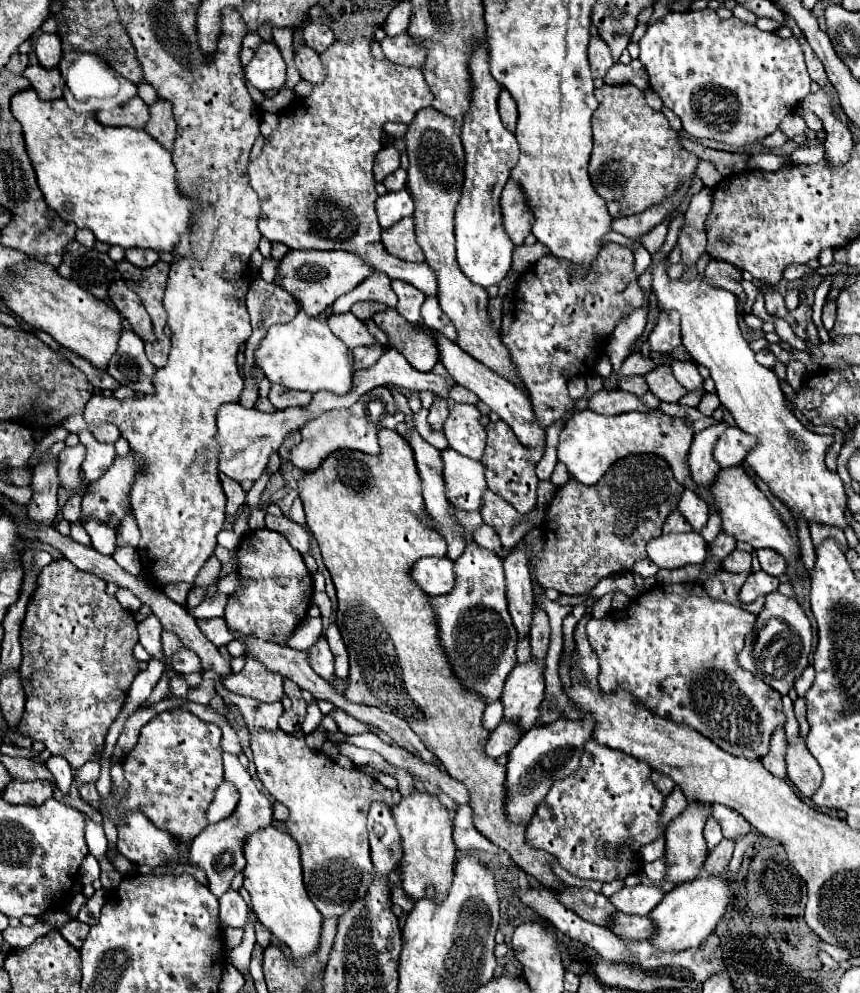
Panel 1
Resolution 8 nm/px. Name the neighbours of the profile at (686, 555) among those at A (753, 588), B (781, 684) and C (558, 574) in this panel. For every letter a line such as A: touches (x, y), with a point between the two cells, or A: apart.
A: apart
B: apart
C: touches (648, 542)

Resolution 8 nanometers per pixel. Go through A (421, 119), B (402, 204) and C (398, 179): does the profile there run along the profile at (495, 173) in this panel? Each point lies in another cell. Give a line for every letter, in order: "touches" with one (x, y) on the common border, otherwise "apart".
A: touches (454, 219)
B: apart
C: apart

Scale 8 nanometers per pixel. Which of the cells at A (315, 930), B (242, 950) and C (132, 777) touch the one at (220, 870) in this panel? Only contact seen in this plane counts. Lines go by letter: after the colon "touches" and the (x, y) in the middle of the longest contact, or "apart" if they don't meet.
A: touches (245, 843)
B: apart
C: touches (191, 843)

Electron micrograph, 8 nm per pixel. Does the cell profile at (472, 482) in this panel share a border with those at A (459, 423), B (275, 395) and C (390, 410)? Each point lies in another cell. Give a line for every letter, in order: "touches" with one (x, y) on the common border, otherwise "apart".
A: touches (463, 454)
B: apart
C: apart

